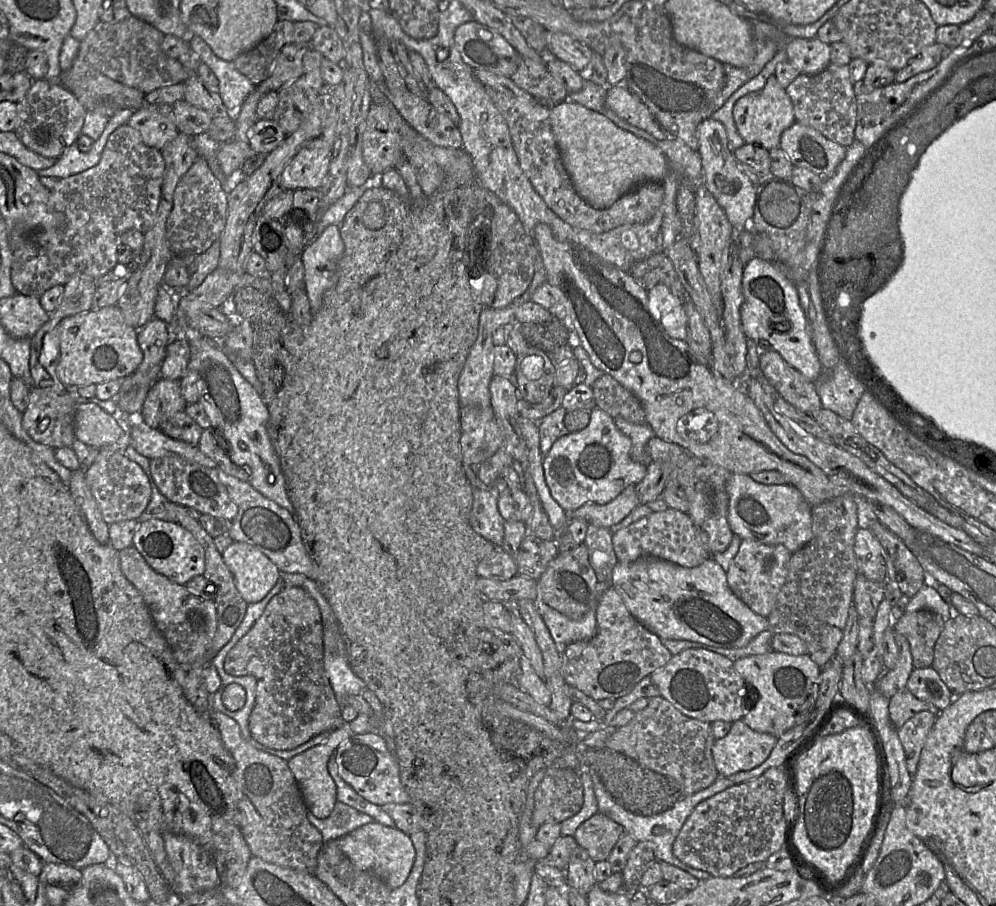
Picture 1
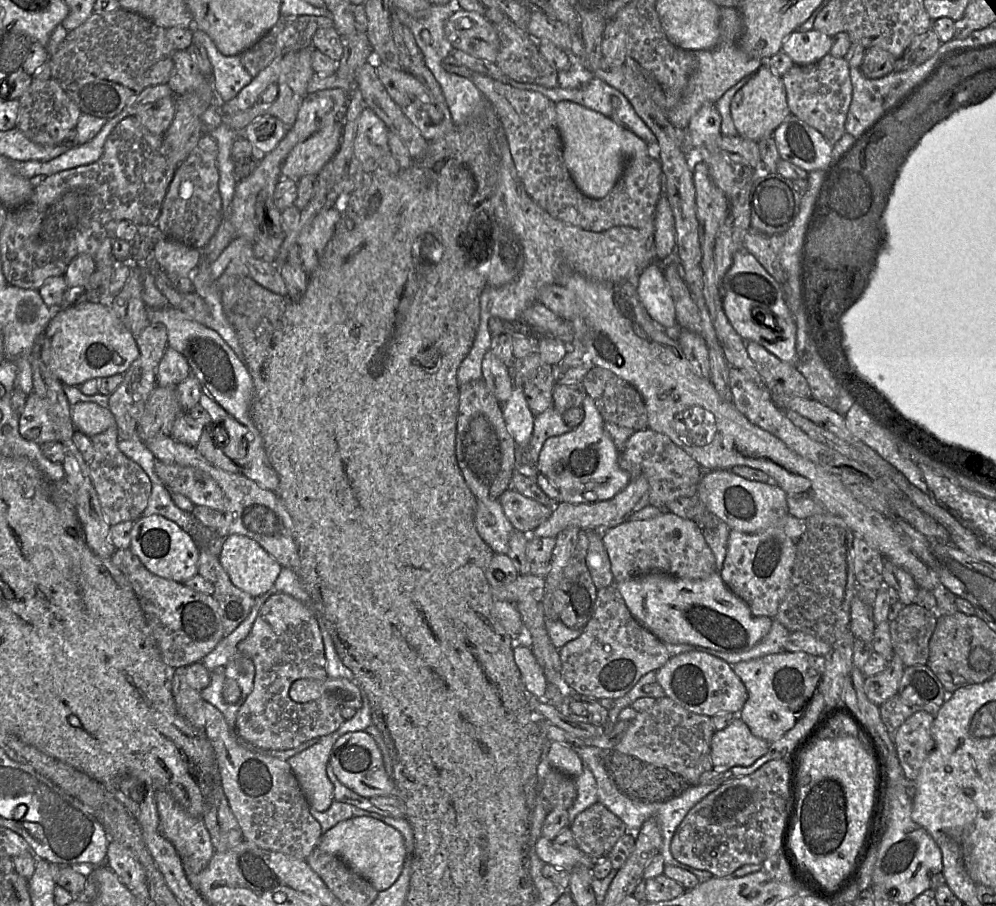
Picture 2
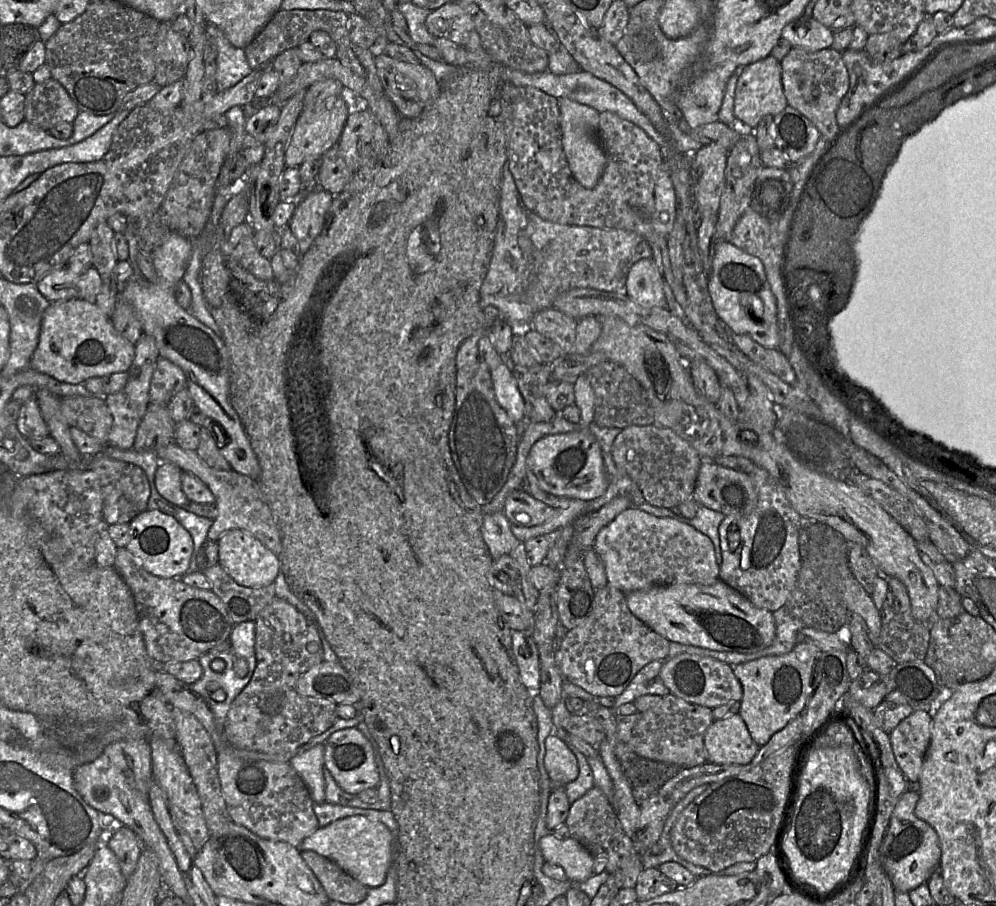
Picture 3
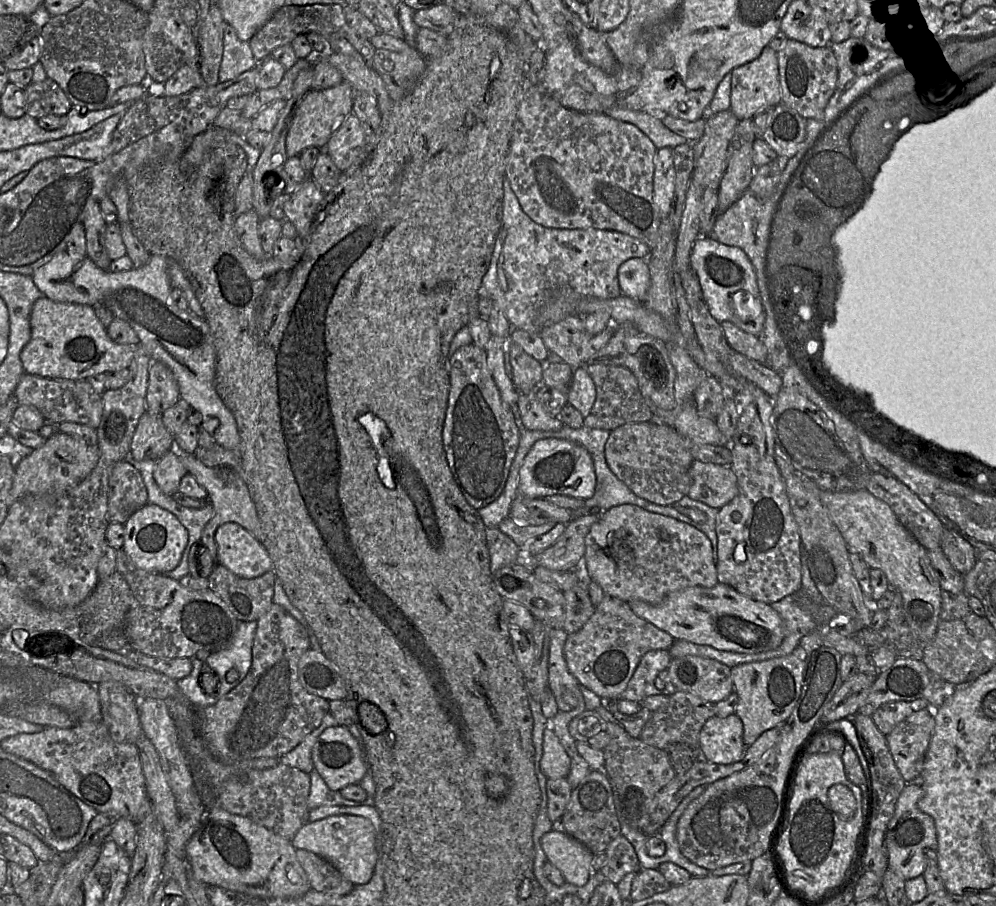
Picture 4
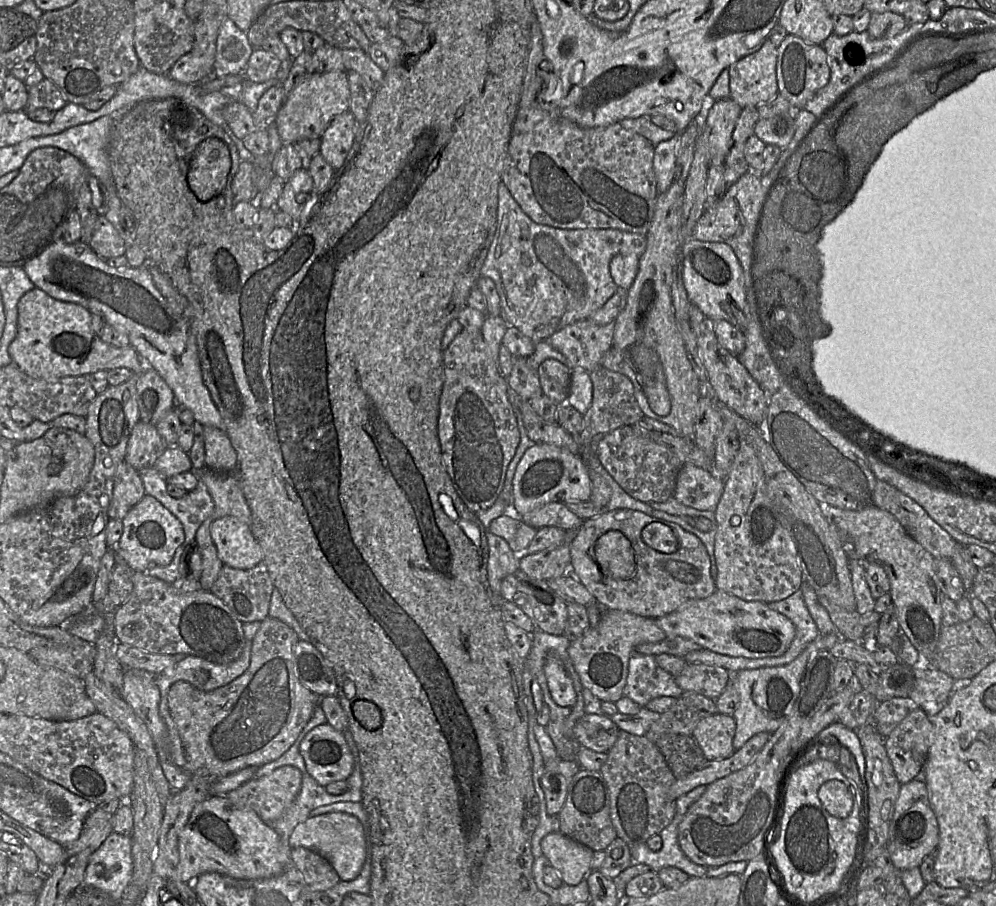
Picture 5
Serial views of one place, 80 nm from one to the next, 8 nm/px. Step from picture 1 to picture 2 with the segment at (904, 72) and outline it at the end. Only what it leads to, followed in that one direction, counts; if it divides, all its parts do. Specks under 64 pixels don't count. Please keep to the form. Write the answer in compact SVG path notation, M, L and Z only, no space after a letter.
M933 27L930 28L924 34L917 36L903 54L897 57L894 71L902 71L929 60L938 51L941 44Z

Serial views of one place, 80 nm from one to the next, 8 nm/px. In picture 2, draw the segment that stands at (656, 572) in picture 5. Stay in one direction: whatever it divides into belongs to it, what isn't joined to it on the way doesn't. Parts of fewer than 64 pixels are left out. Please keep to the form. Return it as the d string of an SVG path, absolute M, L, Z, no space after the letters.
M668 510L649 519L627 518L606 529L602 533L602 541L610 560L613 583L649 572L698 580L717 571L714 554L696 522L681 518Z

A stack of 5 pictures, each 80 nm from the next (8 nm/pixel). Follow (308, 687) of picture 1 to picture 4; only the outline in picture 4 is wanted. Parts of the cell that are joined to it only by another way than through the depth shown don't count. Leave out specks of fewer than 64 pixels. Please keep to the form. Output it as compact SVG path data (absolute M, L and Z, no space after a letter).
M272 604L257 620L252 646L252 664L247 675L215 704L193 707L198 719L198 731L216 759L224 763L233 763L262 757L280 758L320 726L324 716L329 713L329 701L308 692L300 683L298 676L299 660L310 648L306 629L283 607Z

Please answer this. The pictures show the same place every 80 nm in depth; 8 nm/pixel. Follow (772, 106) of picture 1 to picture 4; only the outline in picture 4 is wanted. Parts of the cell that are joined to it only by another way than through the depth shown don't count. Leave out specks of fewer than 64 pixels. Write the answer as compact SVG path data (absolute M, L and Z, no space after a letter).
M769 45L754 60L731 71L731 111L739 119L753 119L761 110L782 103L777 52Z

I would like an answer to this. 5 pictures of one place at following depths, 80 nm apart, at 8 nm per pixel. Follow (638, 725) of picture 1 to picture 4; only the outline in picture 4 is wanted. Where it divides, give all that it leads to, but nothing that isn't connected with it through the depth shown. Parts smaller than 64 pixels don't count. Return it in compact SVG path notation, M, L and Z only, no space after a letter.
M677 691L669 697L669 702L665 707L652 712L652 716L643 727L639 738L643 742L663 750L674 743L685 743L698 747L703 725L714 716L716 716L714 703L688 692Z

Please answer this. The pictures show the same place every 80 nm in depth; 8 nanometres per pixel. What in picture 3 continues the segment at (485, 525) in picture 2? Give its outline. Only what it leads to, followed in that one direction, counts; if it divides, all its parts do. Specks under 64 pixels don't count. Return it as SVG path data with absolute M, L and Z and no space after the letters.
M504 511L483 514L482 535L494 560L509 555L520 543L511 532L511 523Z

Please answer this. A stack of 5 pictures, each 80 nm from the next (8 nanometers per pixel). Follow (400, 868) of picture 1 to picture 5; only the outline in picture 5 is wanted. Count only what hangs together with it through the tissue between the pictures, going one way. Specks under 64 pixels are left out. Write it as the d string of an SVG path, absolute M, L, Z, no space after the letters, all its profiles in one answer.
M332 812L309 817L299 823L289 837L289 845L304 847L318 852L333 866L342 881L354 880L358 877L365 863L367 842L364 827L353 815Z

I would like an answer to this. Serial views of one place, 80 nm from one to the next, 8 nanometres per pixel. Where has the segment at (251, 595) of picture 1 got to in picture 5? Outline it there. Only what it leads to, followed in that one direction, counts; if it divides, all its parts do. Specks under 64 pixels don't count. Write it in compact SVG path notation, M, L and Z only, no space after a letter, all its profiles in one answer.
M226 516L211 525L211 537L218 557L232 568L248 570L263 562L263 553L249 525Z

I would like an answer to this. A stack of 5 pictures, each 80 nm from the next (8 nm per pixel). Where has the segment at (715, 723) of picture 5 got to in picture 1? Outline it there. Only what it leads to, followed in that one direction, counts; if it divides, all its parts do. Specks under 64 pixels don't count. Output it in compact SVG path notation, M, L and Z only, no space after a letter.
M741 719L731 724L728 734L714 741L712 756L720 776L730 776L740 771L748 771L761 765L770 755L777 737L752 730Z

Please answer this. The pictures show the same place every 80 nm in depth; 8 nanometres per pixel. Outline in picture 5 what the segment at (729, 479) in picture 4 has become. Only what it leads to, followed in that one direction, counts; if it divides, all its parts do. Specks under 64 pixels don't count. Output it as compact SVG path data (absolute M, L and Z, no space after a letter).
M683 463L673 498L683 505L699 510L714 510L724 490L724 479L710 469Z

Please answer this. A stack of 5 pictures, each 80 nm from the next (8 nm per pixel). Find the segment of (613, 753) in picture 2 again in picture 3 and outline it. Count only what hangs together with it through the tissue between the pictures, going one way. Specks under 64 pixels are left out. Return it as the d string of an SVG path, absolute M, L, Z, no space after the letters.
M641 756L630 757L620 763L622 771L632 787L632 794L640 806L655 794L680 770L676 765L653 761Z

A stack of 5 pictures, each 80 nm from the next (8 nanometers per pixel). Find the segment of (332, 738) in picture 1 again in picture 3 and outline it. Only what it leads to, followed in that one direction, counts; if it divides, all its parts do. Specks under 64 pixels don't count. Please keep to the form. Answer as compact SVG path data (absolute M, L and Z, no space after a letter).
M324 743L292 757L289 764L306 784L315 804L325 803Z

